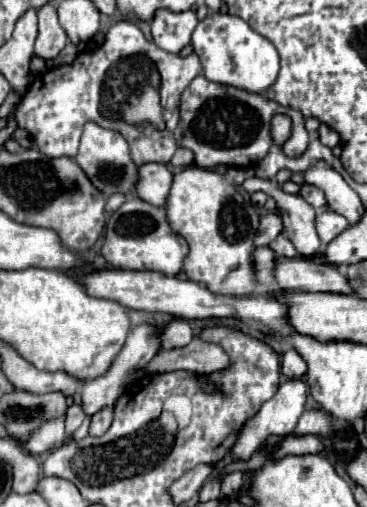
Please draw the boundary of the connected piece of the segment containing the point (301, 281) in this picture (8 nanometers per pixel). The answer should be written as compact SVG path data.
M276 258L276 284L284 292L336 292L350 294L348 280L330 264L306 262L306 258Z

